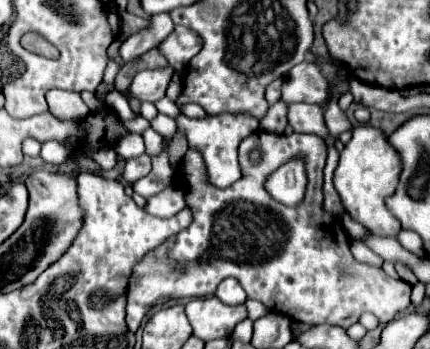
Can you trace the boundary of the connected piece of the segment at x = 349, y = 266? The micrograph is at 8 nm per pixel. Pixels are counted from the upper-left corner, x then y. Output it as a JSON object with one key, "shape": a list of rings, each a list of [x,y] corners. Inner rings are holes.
{"shape":[[[256,131],[246,141],[242,141],[238,161],[240,161],[242,177],[230,187],[218,189],[208,183],[206,167],[202,165],[200,153],[190,149],[184,155],[184,165],[182,165],[178,180],[179,185],[188,191],[186,203],[194,211],[194,221],[190,223],[190,227],[180,231],[178,235],[168,237],[164,245],[158,245],[158,249],[152,249],[152,253],[146,253],[146,257],[142,257],[142,261],[134,265],[132,275],[128,279],[128,289],[126,289],[126,323],[132,331],[140,327],[150,307],[160,305],[168,299],[214,295],[216,287],[226,277],[238,279],[246,295],[250,299],[264,303],[270,311],[278,311],[290,317],[292,321],[310,323],[310,325],[328,323],[328,325],[340,325],[348,329],[366,311],[374,313],[380,323],[388,323],[396,317],[396,313],[400,315],[408,311],[412,287],[400,279],[388,277],[378,267],[358,263],[350,253],[348,233],[344,231],[340,221],[328,215],[322,207],[322,169],[326,163],[326,143],[322,137],[304,135],[304,133],[276,137],[266,131]],[[254,147],[262,149],[260,163],[250,163],[248,159],[250,149]],[[296,155],[306,157],[308,191],[306,191],[304,201],[294,209],[294,207],[286,207],[274,201],[264,189],[264,181],[274,169],[278,169],[278,165],[286,163],[288,159]]]}

